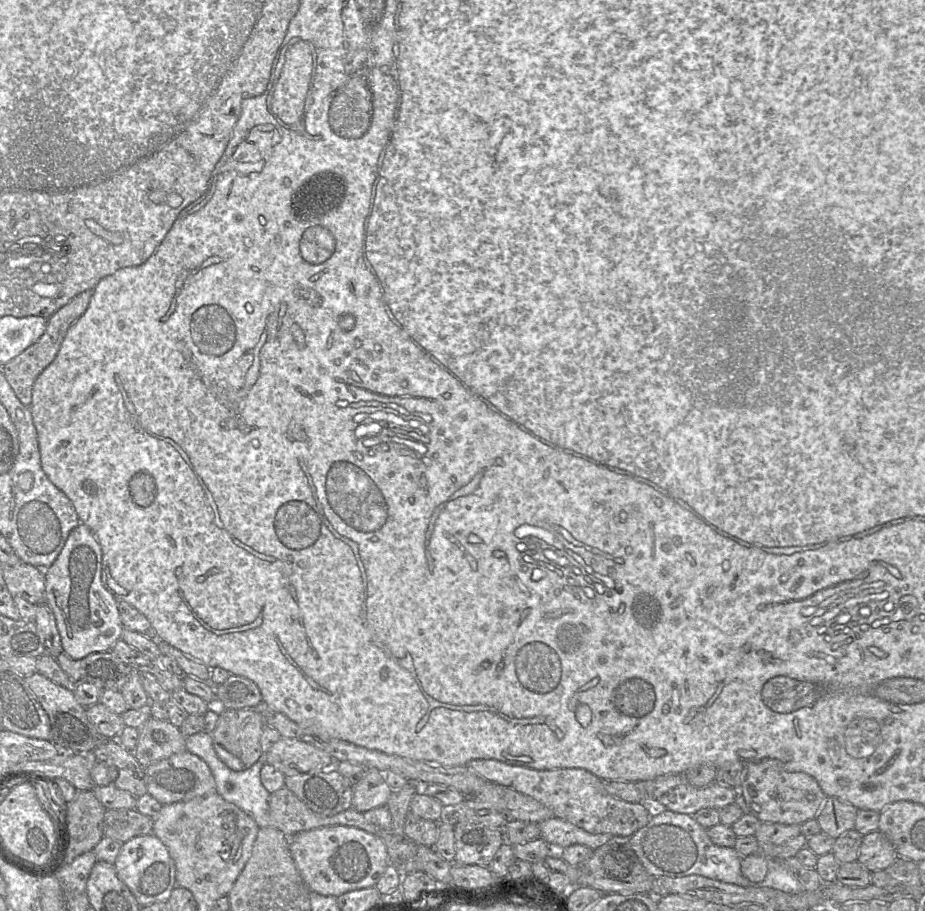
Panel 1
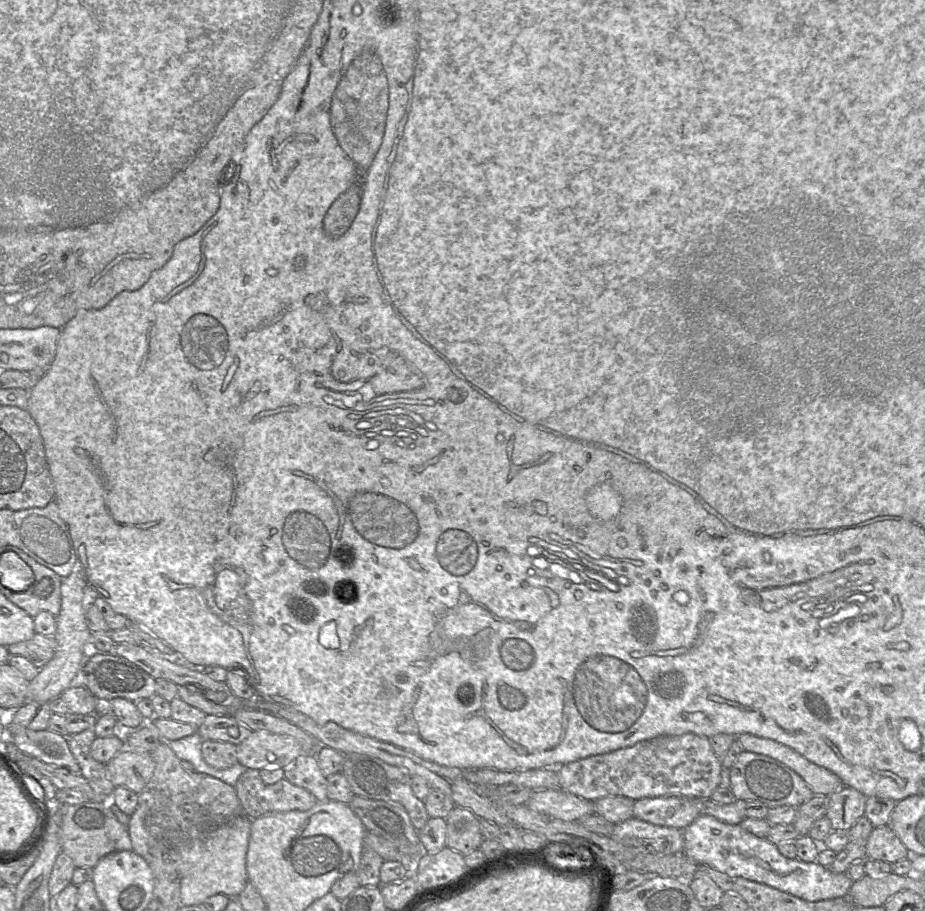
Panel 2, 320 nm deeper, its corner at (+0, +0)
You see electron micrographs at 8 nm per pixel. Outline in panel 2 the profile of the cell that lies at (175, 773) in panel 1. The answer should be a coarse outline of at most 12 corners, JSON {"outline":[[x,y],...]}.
{"outline":[[123,749],[106,766],[115,787],[141,793],[151,780],[150,753]]}

